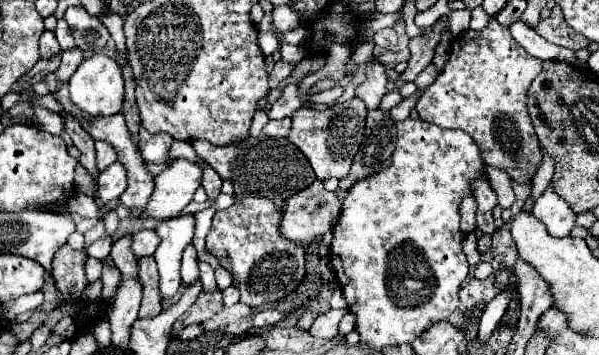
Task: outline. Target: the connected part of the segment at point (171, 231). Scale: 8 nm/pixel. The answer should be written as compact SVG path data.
M193 216L165 220L155 228L155 232L161 236L161 244L155 250L153 258L157 260L159 274L161 274L159 290L163 300L169 300L177 294L177 288L181 284L181 276L179 276L181 252L191 242L193 228L195 228Z

